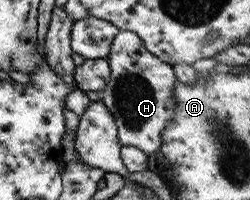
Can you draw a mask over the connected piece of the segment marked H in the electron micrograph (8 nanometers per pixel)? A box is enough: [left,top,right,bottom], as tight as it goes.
[100,30,177,156]

